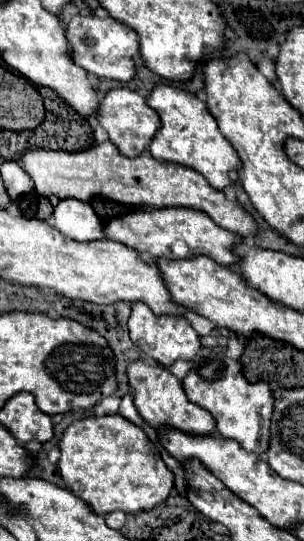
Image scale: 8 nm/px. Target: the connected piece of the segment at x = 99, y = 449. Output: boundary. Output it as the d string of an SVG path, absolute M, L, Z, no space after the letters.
M120 413L104 417L92 415L74 421L64 431L58 447L62 453L58 461L62 479L94 513L148 511L166 501L174 487L174 473L162 461L156 445L142 427L130 423Z

